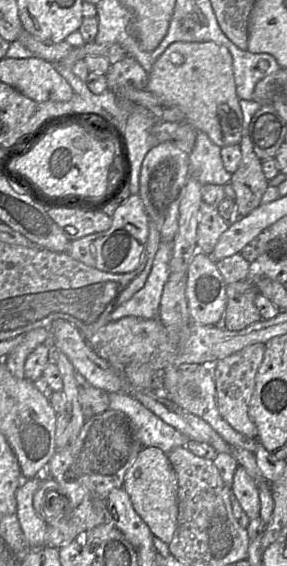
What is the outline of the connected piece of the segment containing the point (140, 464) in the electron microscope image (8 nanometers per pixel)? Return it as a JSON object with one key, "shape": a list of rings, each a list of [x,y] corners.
{"shape":[[[144,447],[127,471],[122,487],[129,494],[134,509],[152,534],[162,542],[170,543],[177,528],[178,481],[167,453],[159,448]]]}

